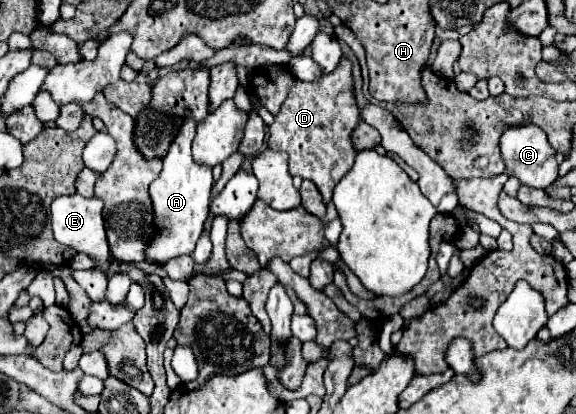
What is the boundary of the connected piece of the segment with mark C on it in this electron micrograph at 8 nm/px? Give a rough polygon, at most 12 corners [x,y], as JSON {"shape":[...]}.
{"shape":[[540,126],[507,128],[506,172],[530,188],[558,178],[556,152]]}

